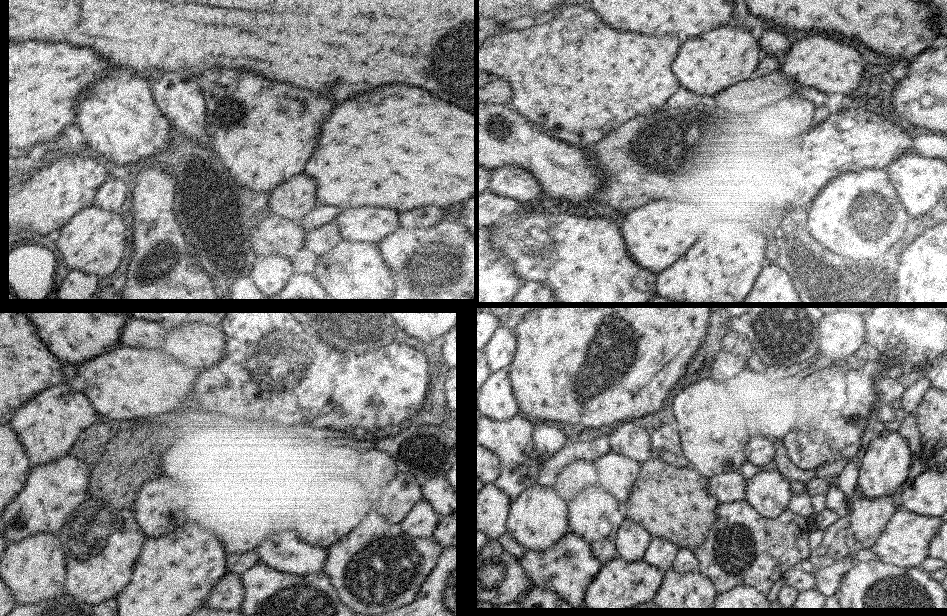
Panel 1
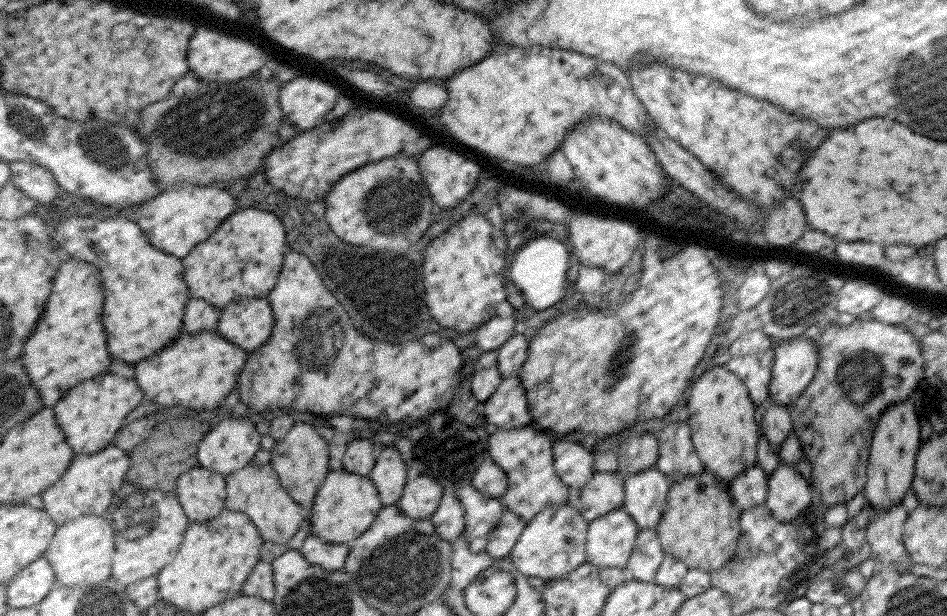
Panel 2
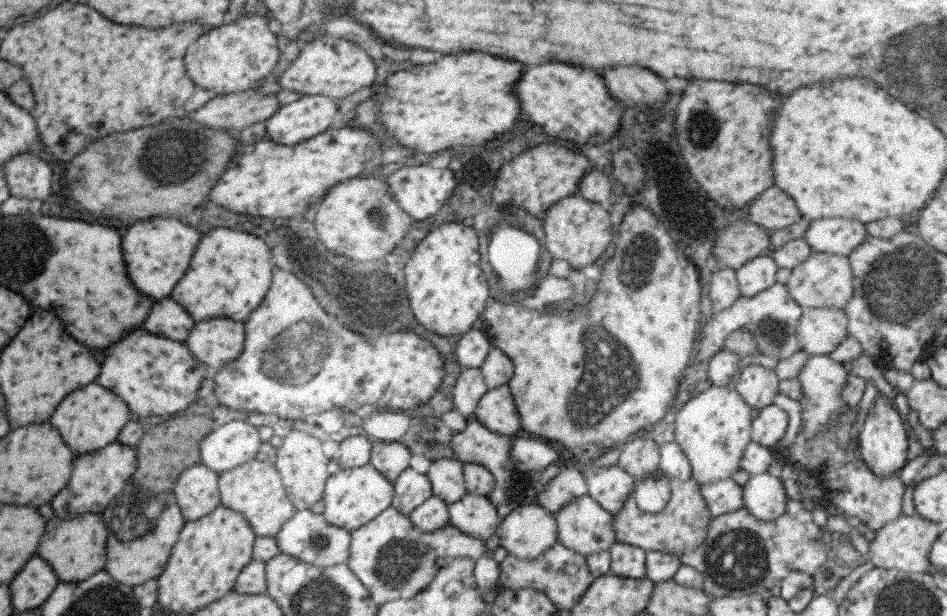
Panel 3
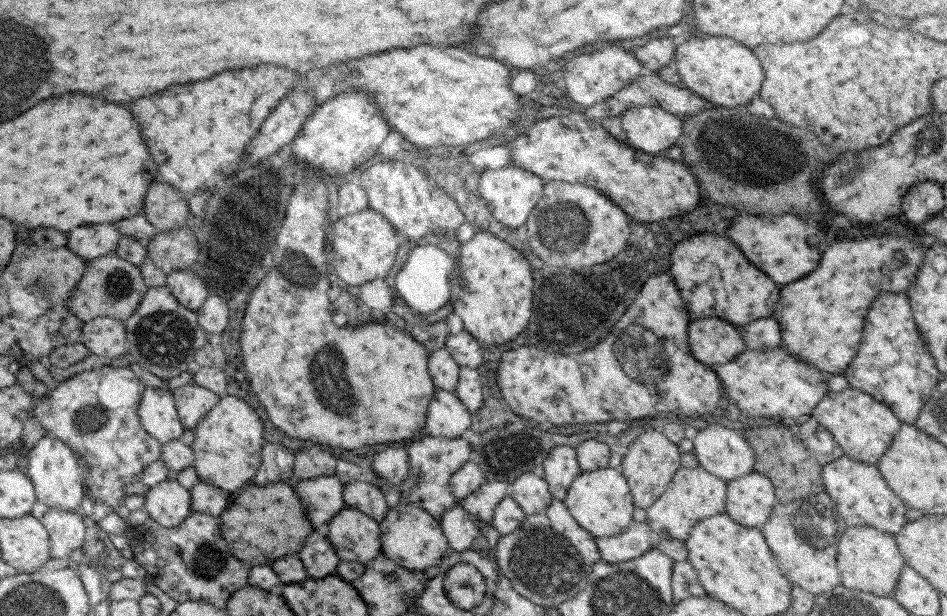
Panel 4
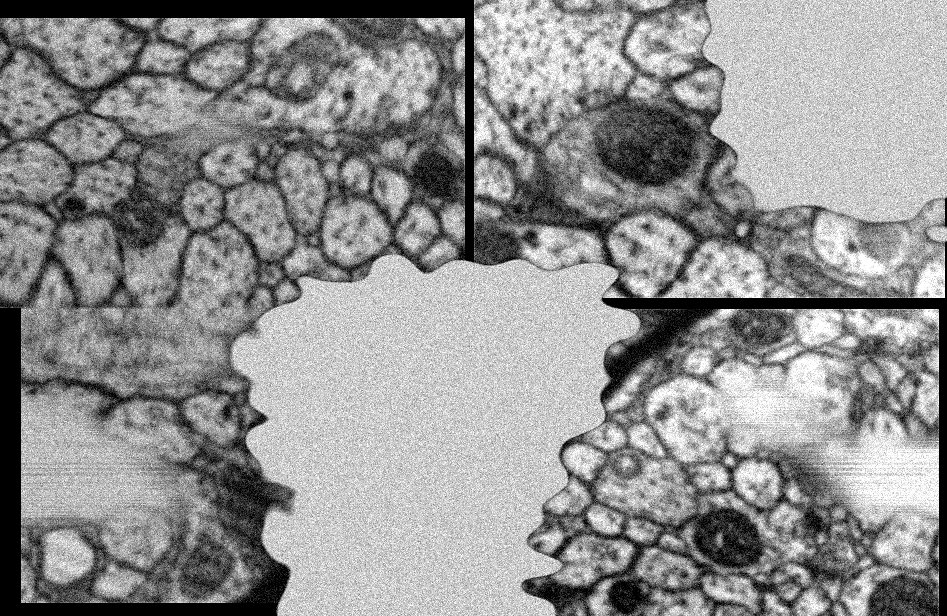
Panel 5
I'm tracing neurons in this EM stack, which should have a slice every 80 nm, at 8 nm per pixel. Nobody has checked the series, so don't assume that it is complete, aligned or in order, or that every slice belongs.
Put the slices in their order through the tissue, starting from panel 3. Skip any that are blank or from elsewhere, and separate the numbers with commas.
3, 5, 1, 4, 2

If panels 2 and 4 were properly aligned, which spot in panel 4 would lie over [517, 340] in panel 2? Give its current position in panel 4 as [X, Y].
[437, 356]

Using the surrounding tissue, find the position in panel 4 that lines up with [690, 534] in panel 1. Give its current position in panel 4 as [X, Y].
[256, 548]

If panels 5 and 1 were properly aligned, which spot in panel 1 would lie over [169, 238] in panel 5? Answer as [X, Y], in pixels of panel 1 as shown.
[122, 545]

